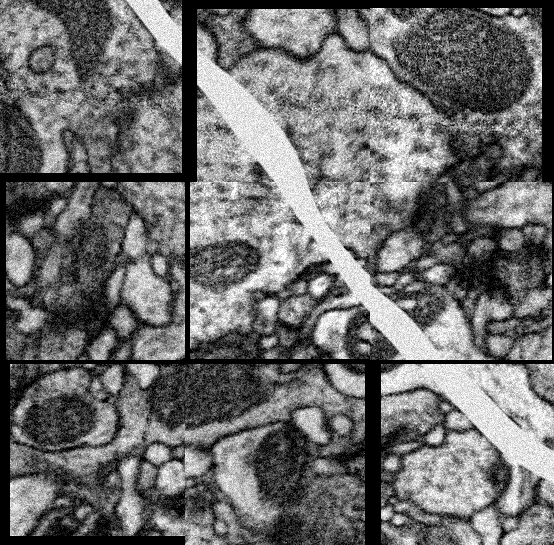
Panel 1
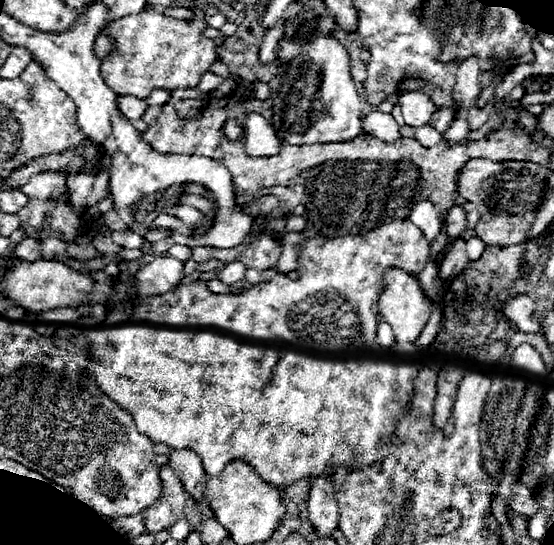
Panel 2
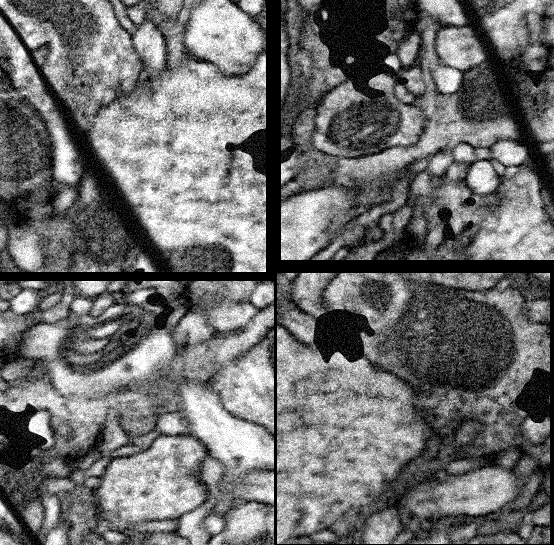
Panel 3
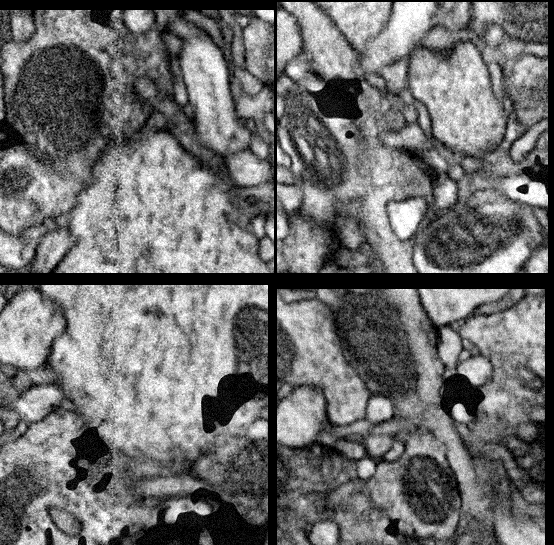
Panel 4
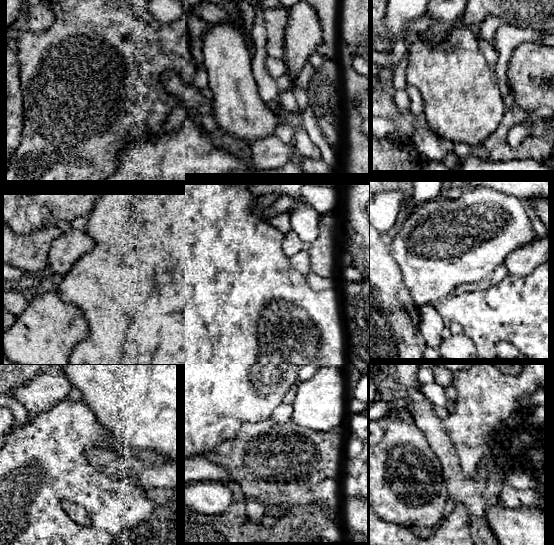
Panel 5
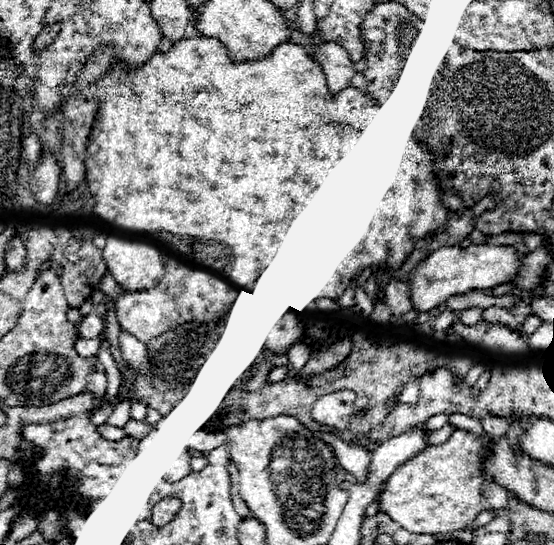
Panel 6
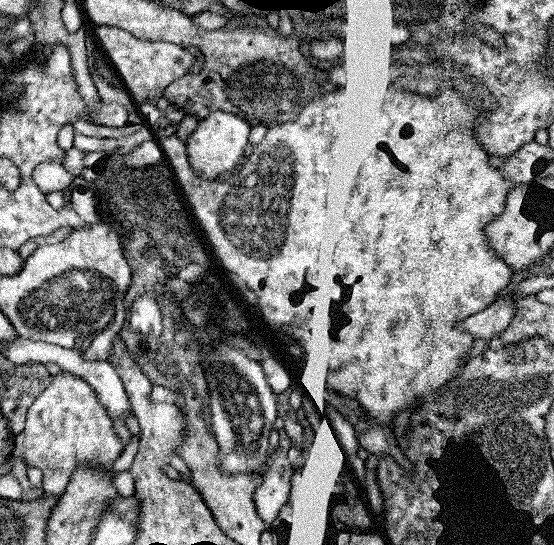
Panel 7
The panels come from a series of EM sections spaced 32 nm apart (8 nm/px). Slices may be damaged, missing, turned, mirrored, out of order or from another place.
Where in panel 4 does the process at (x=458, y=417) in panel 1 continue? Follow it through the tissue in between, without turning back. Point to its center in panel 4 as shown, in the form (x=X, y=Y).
(x=396, y=75)

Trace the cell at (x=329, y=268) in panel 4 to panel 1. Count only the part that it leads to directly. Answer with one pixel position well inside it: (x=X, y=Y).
(x=266, y=311)

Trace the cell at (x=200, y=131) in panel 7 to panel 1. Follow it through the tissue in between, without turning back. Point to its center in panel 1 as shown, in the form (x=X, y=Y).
(x=151, y=297)

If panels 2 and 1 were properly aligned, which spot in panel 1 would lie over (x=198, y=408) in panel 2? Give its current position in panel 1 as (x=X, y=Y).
(x=355, y=99)

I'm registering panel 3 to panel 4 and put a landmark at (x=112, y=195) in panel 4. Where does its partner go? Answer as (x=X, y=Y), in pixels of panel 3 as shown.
(x=361, y=391)

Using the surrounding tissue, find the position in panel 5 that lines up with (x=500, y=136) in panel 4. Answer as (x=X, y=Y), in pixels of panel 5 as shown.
(x=496, y=122)

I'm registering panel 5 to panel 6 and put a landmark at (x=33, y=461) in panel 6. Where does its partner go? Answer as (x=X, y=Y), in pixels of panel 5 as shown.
(x=498, y=467)

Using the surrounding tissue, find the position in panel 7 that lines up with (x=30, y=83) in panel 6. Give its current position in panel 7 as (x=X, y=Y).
(x=448, y=28)

